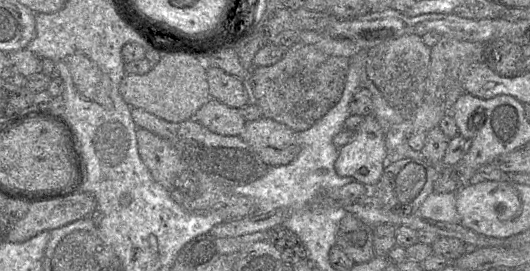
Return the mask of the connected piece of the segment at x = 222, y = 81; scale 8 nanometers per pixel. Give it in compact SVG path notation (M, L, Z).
M207 66L206 74L211 98L237 109L248 105L248 94L241 79L217 66Z

